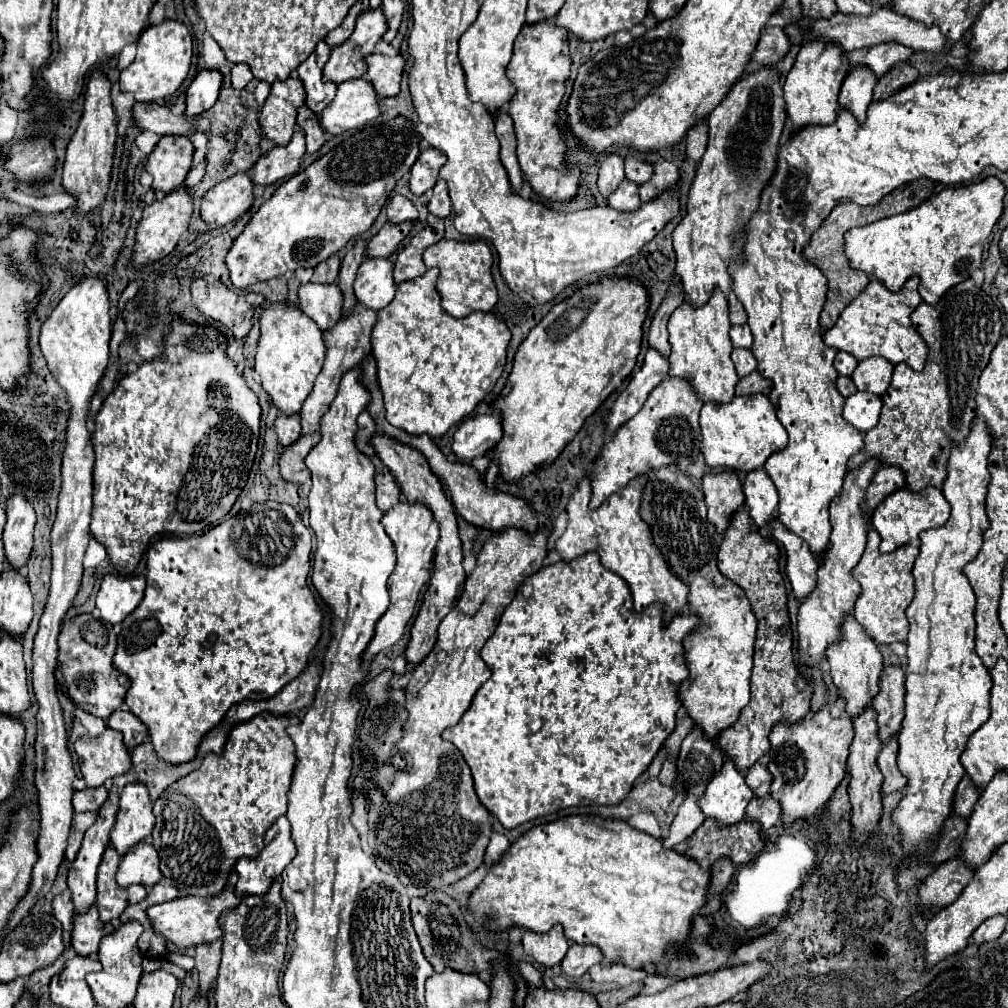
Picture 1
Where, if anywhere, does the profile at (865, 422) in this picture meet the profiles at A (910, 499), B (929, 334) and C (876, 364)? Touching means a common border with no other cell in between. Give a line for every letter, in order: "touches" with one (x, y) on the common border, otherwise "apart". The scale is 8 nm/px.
A: apart
B: touches (878, 418)
C: touches (869, 392)

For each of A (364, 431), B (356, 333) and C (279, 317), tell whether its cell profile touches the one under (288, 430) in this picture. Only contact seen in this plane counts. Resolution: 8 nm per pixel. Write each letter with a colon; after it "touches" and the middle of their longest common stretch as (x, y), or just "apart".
A: apart
B: touches (300, 424)
C: touches (289, 414)

